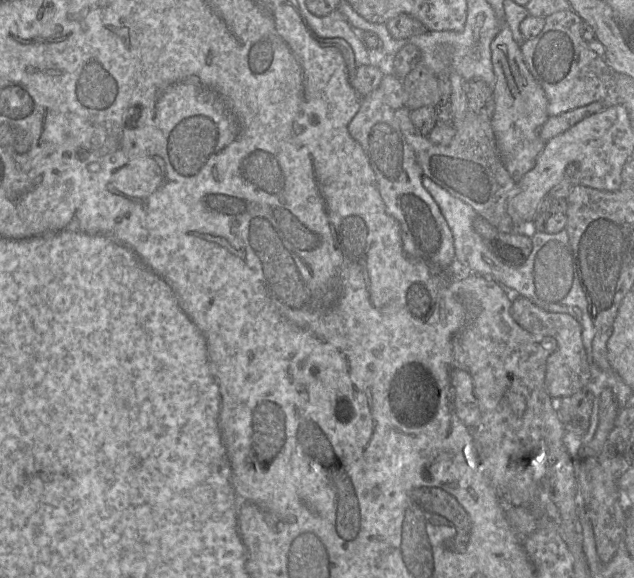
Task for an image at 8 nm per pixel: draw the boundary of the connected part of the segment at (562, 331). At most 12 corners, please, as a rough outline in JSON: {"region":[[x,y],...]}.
{"region":[[523,296],[512,301],[514,321],[553,337],[546,389],[564,398],[584,389],[590,366],[582,326]]}

